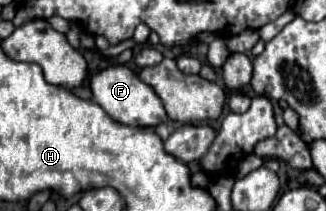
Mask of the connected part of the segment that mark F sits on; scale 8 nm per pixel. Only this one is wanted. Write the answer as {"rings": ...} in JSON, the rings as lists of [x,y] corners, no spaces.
{"rings":[[[109,66],[101,72],[97,72],[91,78],[91,90],[93,90],[93,102],[99,104],[119,124],[155,128],[167,120],[161,98],[153,92],[151,86],[141,82],[139,76],[133,70],[129,70],[127,66]]]}

